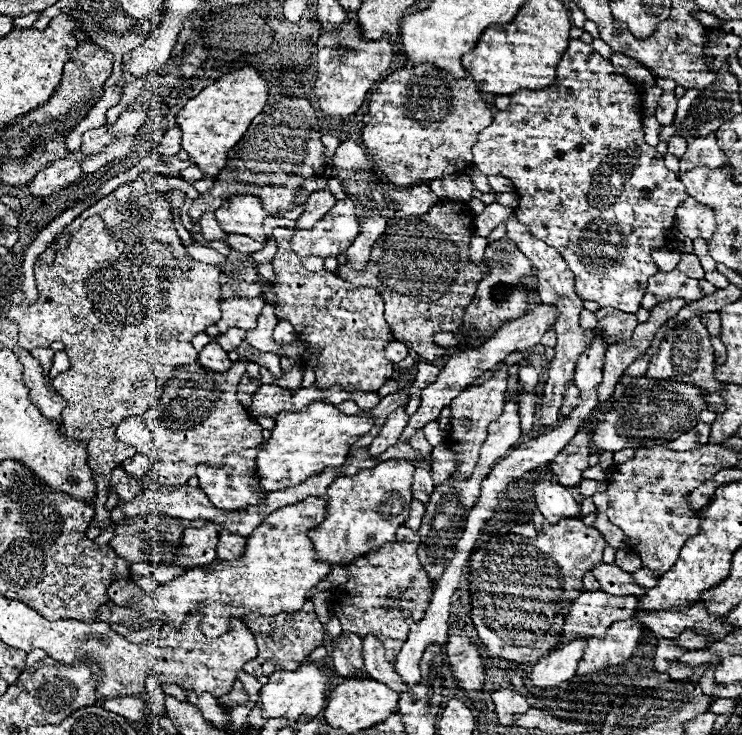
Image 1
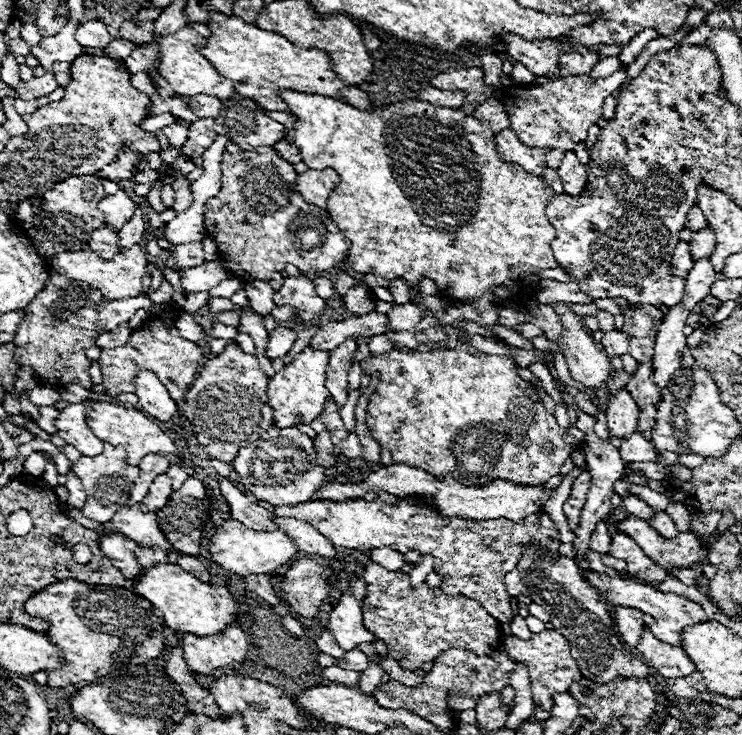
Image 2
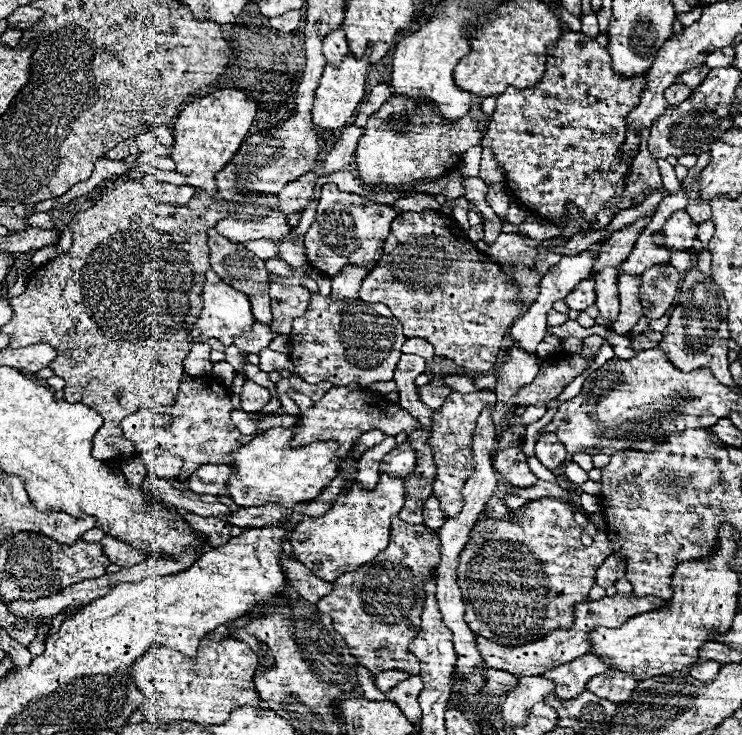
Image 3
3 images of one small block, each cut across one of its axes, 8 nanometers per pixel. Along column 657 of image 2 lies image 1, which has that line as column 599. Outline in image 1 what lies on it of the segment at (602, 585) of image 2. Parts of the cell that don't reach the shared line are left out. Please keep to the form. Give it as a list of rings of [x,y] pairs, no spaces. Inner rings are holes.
[[[584,590],[574,602],[572,602],[572,608],[566,616],[566,622],[564,622],[564,632],[562,632],[562,640],[558,642],[560,646],[562,644],[568,644],[570,640],[574,640],[576,636],[586,636],[586,638],[600,638],[606,634],[606,628],[610,628],[612,622],[618,622],[618,620],[626,620],[630,616],[634,616],[636,612],[636,596],[610,596],[602,590]]]

